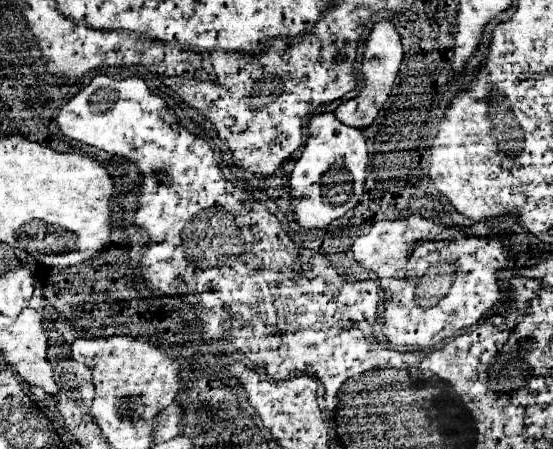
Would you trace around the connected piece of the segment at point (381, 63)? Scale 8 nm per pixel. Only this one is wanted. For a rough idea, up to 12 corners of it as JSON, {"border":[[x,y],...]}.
{"border":[[378,22],[364,46],[364,86],[336,120],[364,130],[382,110],[402,64],[402,42]]}

